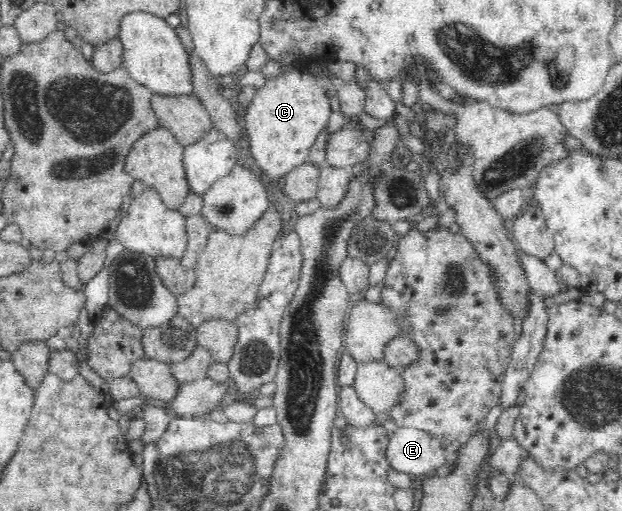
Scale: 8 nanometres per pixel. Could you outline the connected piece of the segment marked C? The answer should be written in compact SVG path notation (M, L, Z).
M290 69L266 81L250 102L244 116L256 164L266 180L277 180L307 163L310 149L315 145L318 135L327 128L333 112L320 78Z

